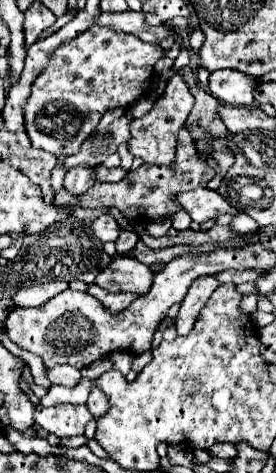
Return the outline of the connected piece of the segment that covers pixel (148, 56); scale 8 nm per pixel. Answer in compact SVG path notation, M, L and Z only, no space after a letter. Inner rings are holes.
M91 26L79 38L73 38L67 44L61 44L49 66L43 70L43 74L37 76L37 82L33 82L33 90L29 96L29 102L25 104L25 128L31 138L31 144L39 150L51 152L57 158L65 158L71 154L77 154L85 138L95 130L99 124L103 112L115 108L115 106L129 106L137 98L141 98L145 92L153 86L153 64L163 58L163 50L159 46L141 42L133 34L115 32L111 26Z

